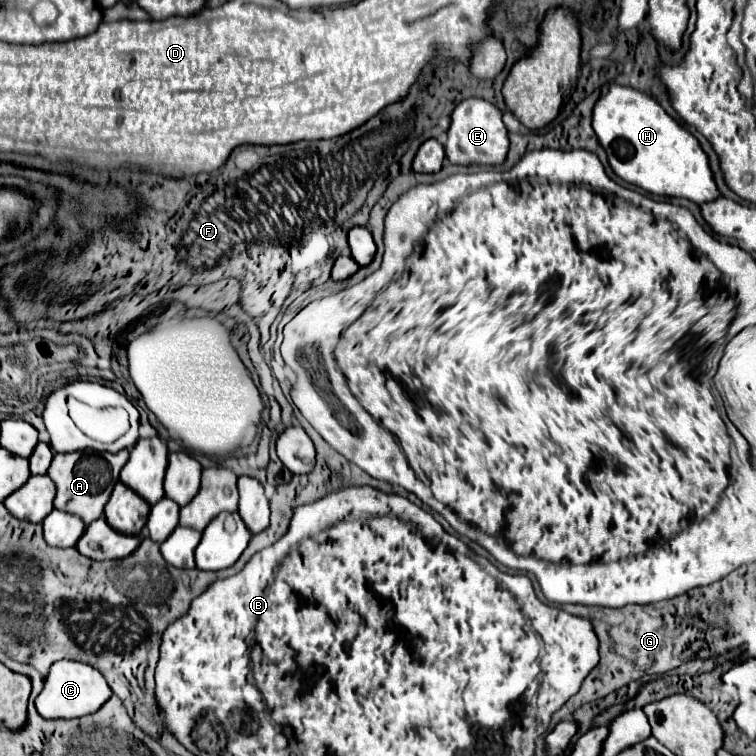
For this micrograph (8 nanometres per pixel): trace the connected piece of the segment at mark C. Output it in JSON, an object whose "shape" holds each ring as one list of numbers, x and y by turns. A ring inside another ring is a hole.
{"shape":[[60,660,52,664,44,682,44,690,36,698,36,708,44,718,52,718,52,720,80,718,80,716,96,712,110,696,112,696,112,690,98,670,78,660]]}

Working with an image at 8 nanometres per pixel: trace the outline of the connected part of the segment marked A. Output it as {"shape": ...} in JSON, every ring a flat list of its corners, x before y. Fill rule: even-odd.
{"shape":[[74,452,74,454,54,454,52,464,48,468,48,476,56,484,56,498,54,508,62,512,70,512,74,516,80,516,84,524,90,524,92,520,100,518,104,512,104,504,108,502,112,494,112,486,116,484,108,460,98,452]]}

